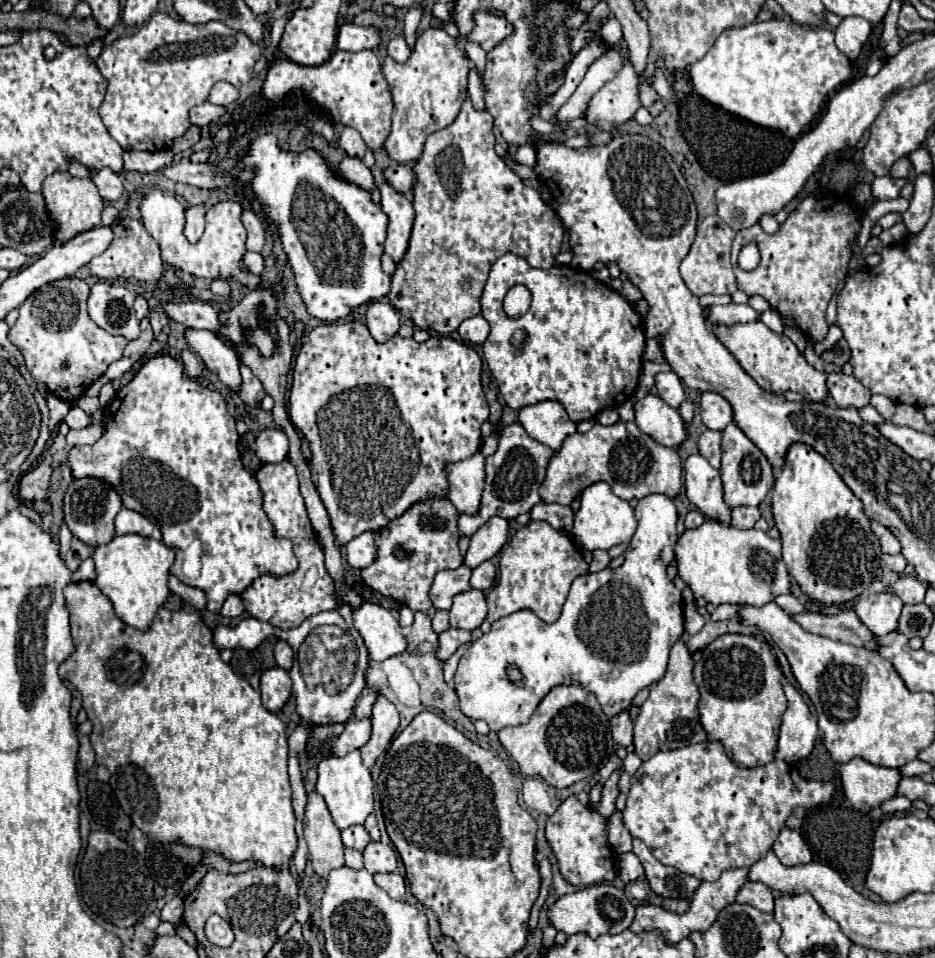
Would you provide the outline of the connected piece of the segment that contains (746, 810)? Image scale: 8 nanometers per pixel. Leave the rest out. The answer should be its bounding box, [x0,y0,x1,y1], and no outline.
[622,742,834,882]

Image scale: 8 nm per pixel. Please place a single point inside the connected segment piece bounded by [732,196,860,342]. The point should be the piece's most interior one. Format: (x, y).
(801, 266)

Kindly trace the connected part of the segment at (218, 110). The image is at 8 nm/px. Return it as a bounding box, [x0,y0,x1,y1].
[190,102,226,126]

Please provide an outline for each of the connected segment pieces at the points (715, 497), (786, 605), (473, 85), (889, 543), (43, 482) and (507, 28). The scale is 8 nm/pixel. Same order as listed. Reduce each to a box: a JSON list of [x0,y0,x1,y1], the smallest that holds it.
[[684,454,730,522],[774,594,808,614],[468,70,486,110],[872,520,900,554],[18,462,52,500],[466,12,514,52]]

